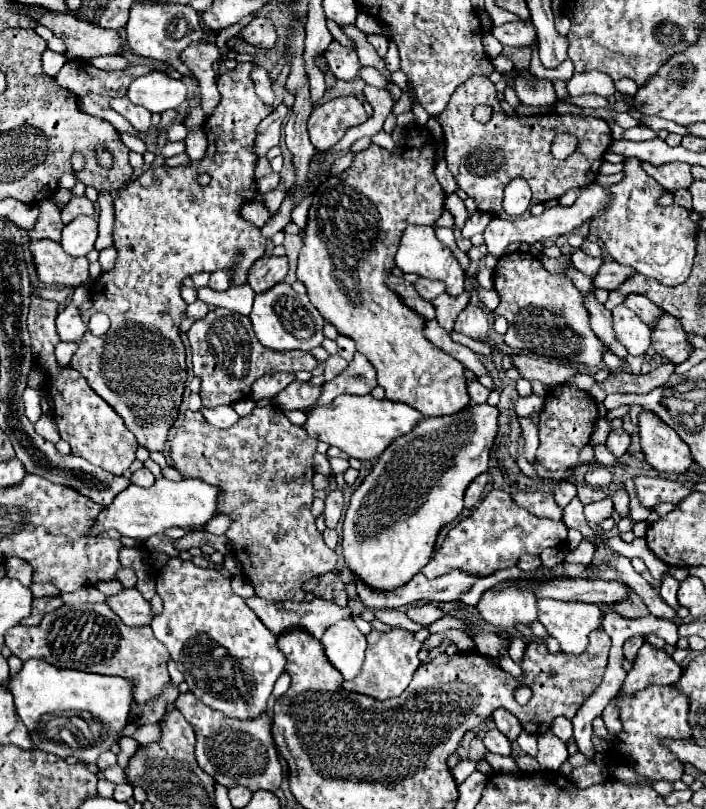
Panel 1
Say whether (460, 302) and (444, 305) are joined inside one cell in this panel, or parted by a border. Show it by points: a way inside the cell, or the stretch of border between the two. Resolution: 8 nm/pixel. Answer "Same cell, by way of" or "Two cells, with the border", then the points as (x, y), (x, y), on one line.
Same cell, by way of (452, 308)

